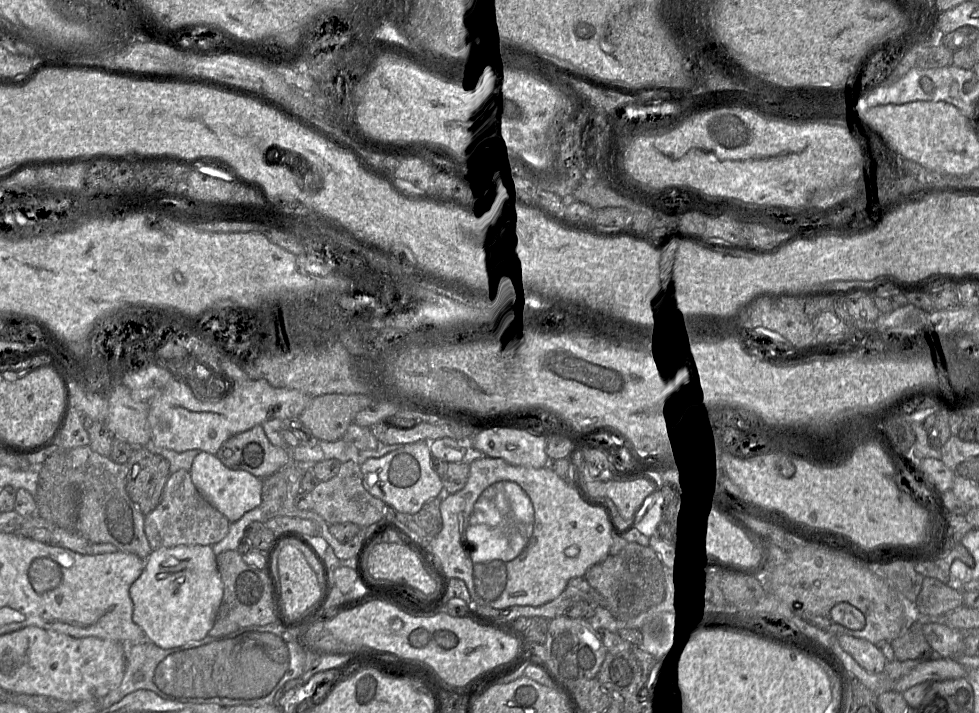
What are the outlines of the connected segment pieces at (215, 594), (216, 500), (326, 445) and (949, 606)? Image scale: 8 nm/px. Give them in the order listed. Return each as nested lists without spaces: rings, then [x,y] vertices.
[[[178,545],[152,551],[144,562],[143,572],[130,586],[129,596],[133,603],[132,619],[143,630],[147,642],[172,649],[204,639],[215,623],[223,598],[223,583],[212,547]]]
[[[199,452],[193,460],[190,475],[200,495],[231,523],[239,520],[246,512],[261,504],[263,480],[244,470],[228,468],[215,454]]]
[[[342,438],[336,441],[319,440],[319,445],[324,453],[324,459],[335,458],[341,462],[354,461],[359,465],[368,458],[382,457],[383,455],[402,447],[404,444],[380,444],[376,449],[359,449]]]
[[[924,577],[915,603],[920,613],[938,615],[962,606],[963,594],[938,579]]]

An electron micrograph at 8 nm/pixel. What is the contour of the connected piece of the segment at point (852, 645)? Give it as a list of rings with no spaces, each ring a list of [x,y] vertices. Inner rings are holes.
[[[837,635],[840,647],[857,664],[870,673],[880,673],[886,665],[886,658],[873,643],[850,635]]]

